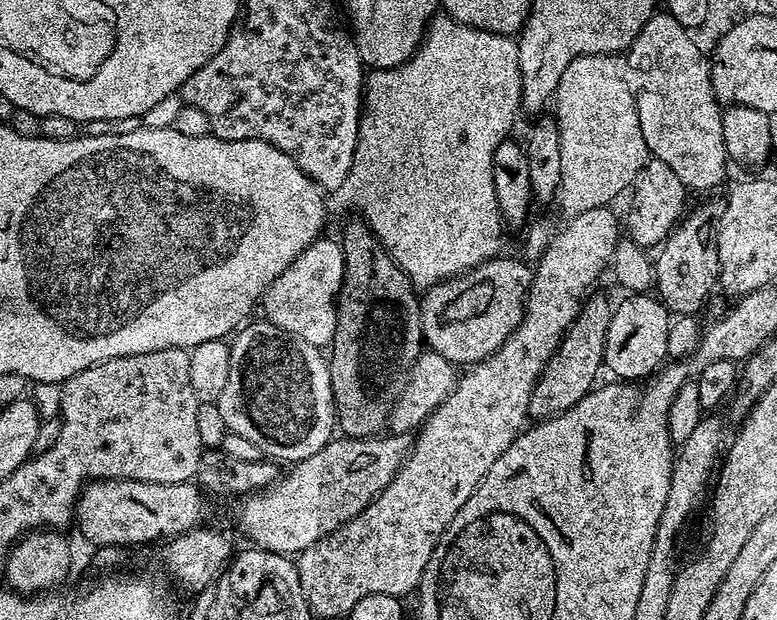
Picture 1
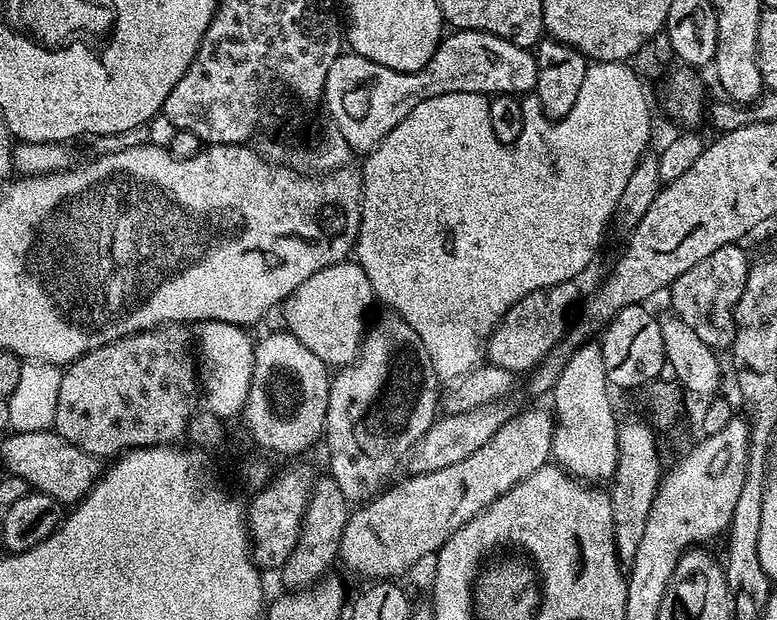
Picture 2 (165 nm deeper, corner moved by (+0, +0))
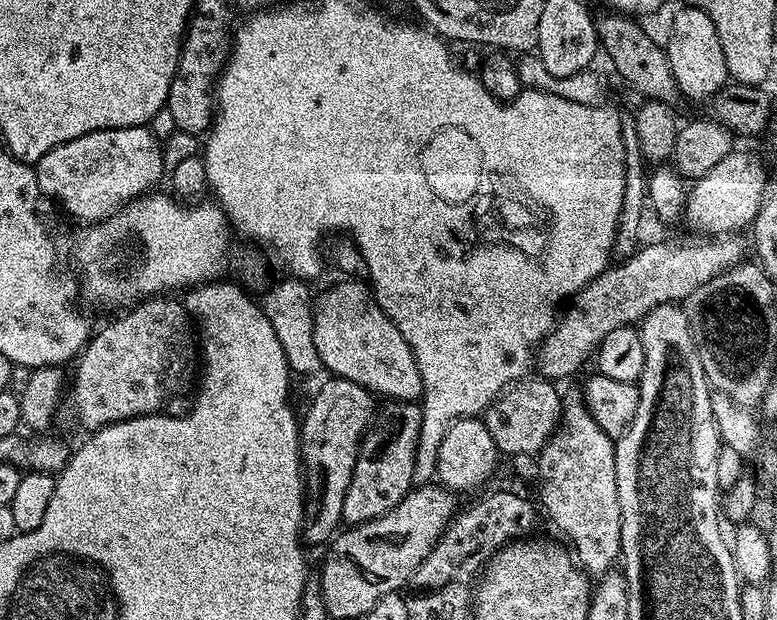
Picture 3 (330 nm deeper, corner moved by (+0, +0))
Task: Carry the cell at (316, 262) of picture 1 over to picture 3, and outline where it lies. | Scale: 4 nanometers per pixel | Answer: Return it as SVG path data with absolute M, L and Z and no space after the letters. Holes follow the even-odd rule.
M356 278L341 281L326 289L312 309L314 344L323 367L333 377L354 382L377 397L388 396L384 398L392 402L419 401L424 387L406 338L380 308L367 283L359 284Z

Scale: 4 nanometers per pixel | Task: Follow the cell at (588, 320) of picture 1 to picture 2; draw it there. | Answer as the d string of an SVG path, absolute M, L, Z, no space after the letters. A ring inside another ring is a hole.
M547 407L528 408L525 412L517 411L501 428L496 431L494 438L474 450L470 458L462 458L462 462L454 462L454 466L442 466L442 470L433 472L417 472L405 475L401 484L393 488L385 487L383 491L371 500L361 503L360 508L349 515L345 530L342 532L339 563L344 563L356 576L365 576L368 582L388 582L400 578L403 572L408 572L423 556L431 557L440 551L441 546L458 531L466 522L470 522L486 506L490 506L506 490L518 486L534 470L545 467L552 455L552 426L554 416Z

